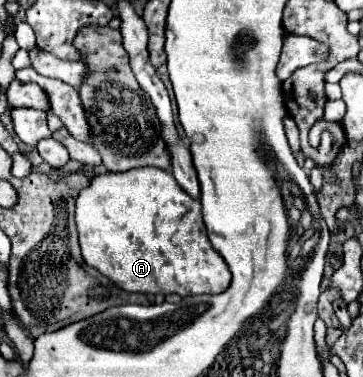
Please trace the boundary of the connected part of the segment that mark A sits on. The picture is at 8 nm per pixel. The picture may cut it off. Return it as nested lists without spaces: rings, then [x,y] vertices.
[[[144,167],[124,173],[96,175],[76,199],[76,225],[84,261],[128,293],[176,293],[188,297],[200,293],[222,293],[230,285],[230,269],[206,237],[200,201],[188,197],[170,171]]]

